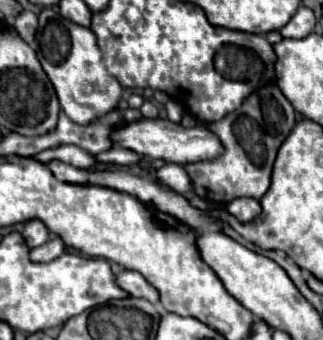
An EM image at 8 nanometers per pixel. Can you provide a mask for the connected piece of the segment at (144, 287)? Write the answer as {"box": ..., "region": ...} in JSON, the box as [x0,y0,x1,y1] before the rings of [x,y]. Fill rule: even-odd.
{"box":[117,270,159,304],"region":[[[123,270],[117,274],[117,284],[129,292],[131,296],[135,298],[145,298],[149,300],[151,304],[159,304],[159,296],[157,296],[157,290],[149,284],[149,280],[145,280],[145,276],[141,276],[139,272],[129,272],[129,270]]]}

